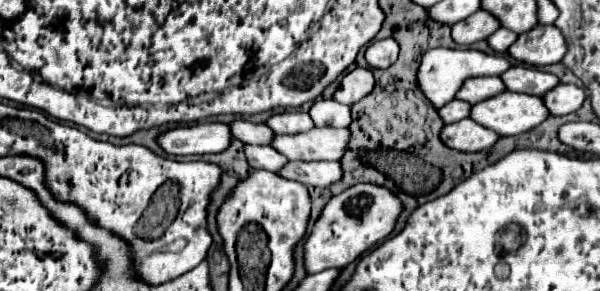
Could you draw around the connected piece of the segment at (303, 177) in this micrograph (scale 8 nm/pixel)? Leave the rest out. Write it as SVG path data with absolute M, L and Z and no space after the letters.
M290 161L278 175L312 187L330 187L342 179L340 161Z

